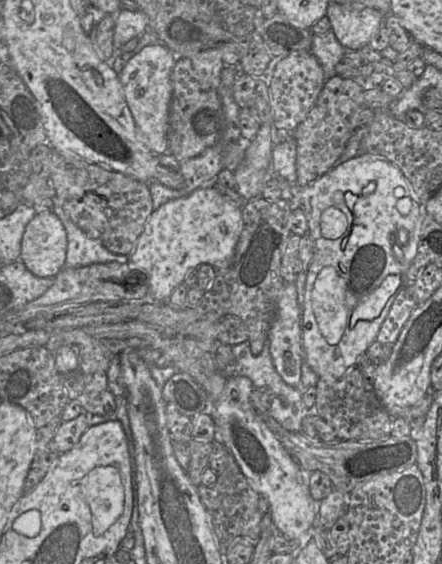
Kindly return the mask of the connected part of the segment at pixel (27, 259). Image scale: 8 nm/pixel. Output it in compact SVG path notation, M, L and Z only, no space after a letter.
M51 211L36 213L21 240L20 259L35 276L54 278L64 267L67 234L60 219Z

